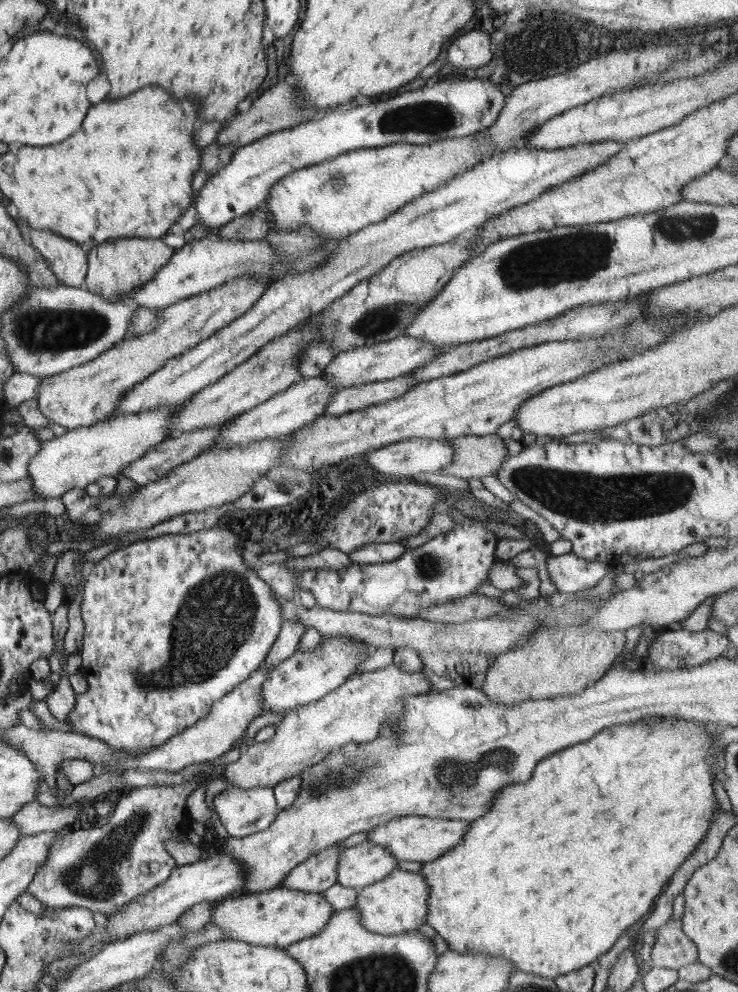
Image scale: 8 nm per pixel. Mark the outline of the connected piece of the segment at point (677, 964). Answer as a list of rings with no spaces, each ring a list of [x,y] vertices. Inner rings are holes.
[[[669,919],[658,930],[651,950],[653,966],[679,970],[684,965],[698,962],[696,944],[682,930],[681,919]]]

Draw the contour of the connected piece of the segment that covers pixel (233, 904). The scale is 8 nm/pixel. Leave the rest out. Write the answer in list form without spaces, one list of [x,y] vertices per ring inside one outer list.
[[[278,886],[262,893],[242,893],[228,896],[216,902],[210,923],[222,928],[230,940],[256,946],[285,948],[324,931],[333,915],[332,905],[323,893],[311,893]]]

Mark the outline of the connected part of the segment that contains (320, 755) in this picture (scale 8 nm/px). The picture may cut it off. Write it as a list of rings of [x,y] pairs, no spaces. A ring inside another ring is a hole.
[[[396,664],[383,667],[370,672],[354,673],[342,686],[331,690],[320,700],[299,706],[288,711],[275,727],[274,736],[270,740],[254,743],[242,750],[240,758],[219,768],[215,776],[228,778],[233,788],[248,790],[252,788],[274,788],[279,782],[292,777],[300,776],[308,766],[314,766],[324,760],[329,754],[338,752],[342,746],[350,743],[370,743],[379,735],[380,728],[386,722],[392,722],[395,726],[399,718],[405,713],[405,698],[407,696],[420,696],[433,689],[424,671],[408,673],[401,670]]]

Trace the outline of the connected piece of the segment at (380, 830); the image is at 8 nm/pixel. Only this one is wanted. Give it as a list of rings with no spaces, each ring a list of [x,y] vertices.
[[[404,816],[388,821],[386,825],[376,825],[368,832],[368,841],[387,848],[388,852],[400,861],[430,863],[440,859],[448,848],[454,848],[466,835],[468,821],[444,820],[424,816]]]

